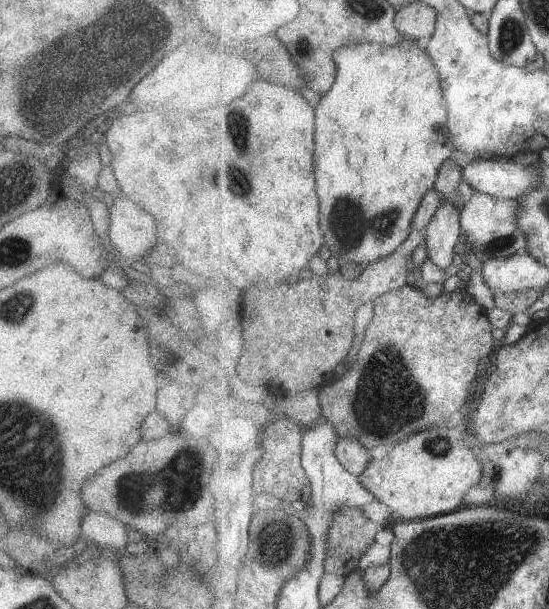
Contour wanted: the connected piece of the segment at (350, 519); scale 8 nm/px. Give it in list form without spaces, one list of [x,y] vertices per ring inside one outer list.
[[[344,507],[336,518],[329,524],[332,526],[328,534],[328,557],[324,564],[327,573],[335,573],[347,577],[353,571],[358,571],[359,561],[366,550],[372,547],[373,540],[377,538],[377,532],[388,523],[376,523],[365,520],[363,512],[353,507]]]

